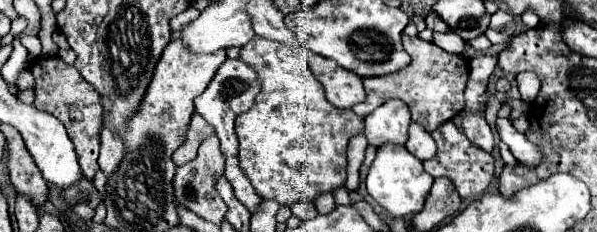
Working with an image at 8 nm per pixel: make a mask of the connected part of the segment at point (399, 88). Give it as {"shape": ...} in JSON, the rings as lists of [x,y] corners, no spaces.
{"shape":[[[402,36],[404,50],[412,56],[412,62],[402,68],[400,72],[392,72],[386,76],[372,76],[364,78],[366,88],[366,100],[362,104],[356,104],[352,110],[364,118],[374,108],[384,104],[390,98],[406,100],[412,112],[412,120],[422,124],[428,132],[438,128],[442,122],[452,120],[456,114],[464,110],[464,90],[468,82],[468,60],[462,54],[450,54],[442,48],[438,48],[434,42],[426,42],[420,36]]]}

